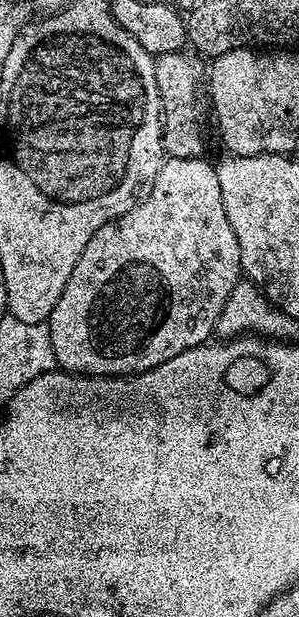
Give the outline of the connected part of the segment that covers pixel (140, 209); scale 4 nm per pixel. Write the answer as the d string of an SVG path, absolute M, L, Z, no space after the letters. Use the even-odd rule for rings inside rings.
M203 156L168 157L152 180L146 196L137 200L131 211L123 213L110 224L103 225L94 235L94 239L86 243L86 251L82 251L74 271L70 271L70 279L66 279L66 287L62 287L62 295L58 295L58 303L54 303L54 311L46 322L50 331L50 343L54 347L56 365L63 372L78 373L86 377L128 377L131 373L150 371L166 363L166 359L182 355L182 351L203 345L211 338L208 336L216 333L216 324L222 315L222 307L226 307L230 291L234 291L237 282L242 279L242 270L238 238L234 235L234 227L230 227L230 219L226 219L226 207L222 207L222 187L218 187L216 165L206 160Z

